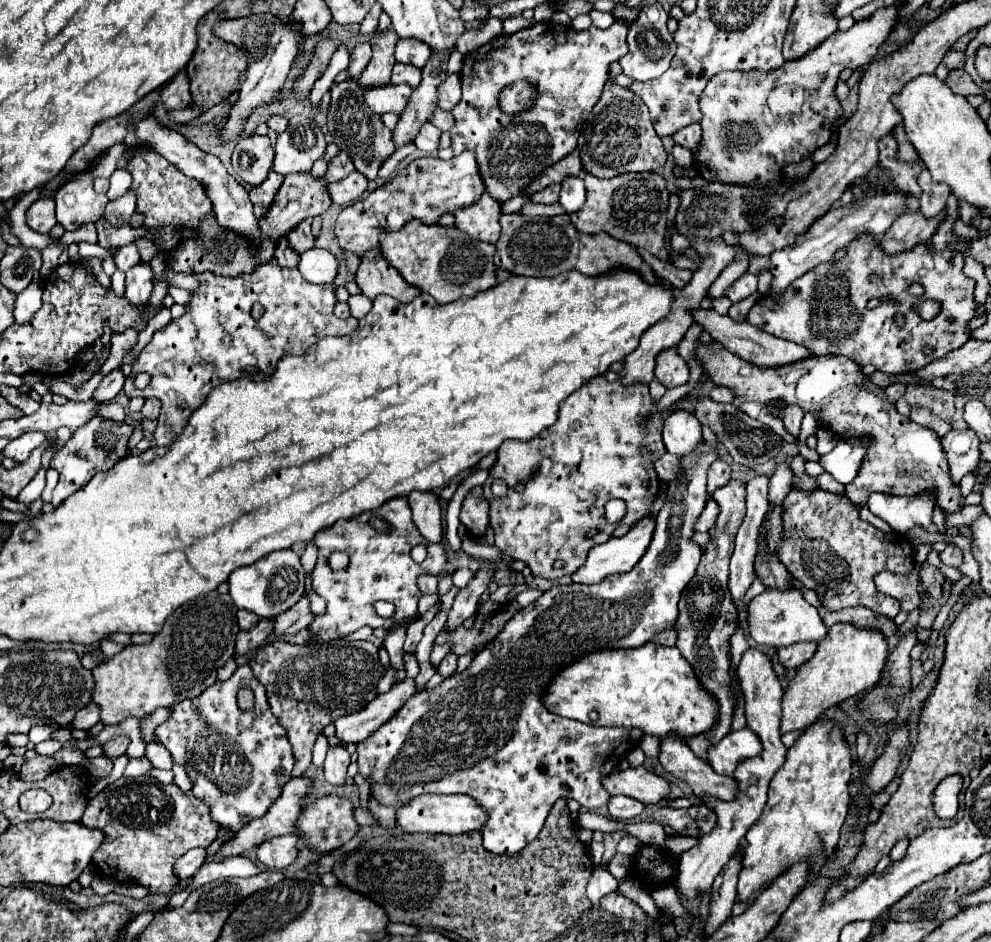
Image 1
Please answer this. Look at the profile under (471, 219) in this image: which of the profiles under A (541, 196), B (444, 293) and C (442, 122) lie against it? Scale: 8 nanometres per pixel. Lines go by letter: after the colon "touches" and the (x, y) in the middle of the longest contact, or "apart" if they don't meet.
A: apart
B: touches (472, 238)
C: apart

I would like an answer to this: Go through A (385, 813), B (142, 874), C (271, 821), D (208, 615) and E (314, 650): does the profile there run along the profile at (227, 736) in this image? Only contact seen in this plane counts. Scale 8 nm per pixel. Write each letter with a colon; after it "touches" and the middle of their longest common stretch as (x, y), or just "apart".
A: apart
B: touches (208, 808)
C: touches (269, 808)
D: touches (195, 696)
E: touches (276, 716)

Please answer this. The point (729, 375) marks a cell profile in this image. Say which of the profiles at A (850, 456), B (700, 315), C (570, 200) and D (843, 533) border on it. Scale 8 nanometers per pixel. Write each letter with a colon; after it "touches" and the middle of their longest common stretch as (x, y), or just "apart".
A: touches (862, 457)
B: touches (756, 364)
C: apart
D: touches (851, 500)

